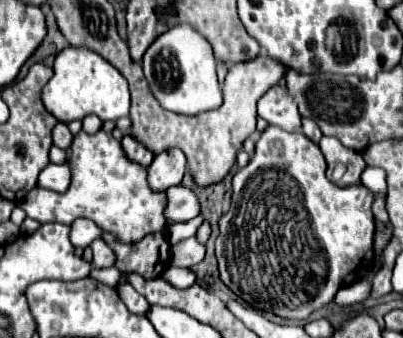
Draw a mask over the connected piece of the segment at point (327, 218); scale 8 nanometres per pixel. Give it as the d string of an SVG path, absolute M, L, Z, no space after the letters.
M268 127L258 143L256 143L256 153L250 159L250 163L244 169L238 169L238 173L234 175L232 181L232 207L226 215L220 217L218 221L218 239L216 239L216 257L218 257L218 267L220 267L220 279L222 283L232 289L238 297L242 297L246 303L250 303L252 307L258 309L258 295L260 295L260 307L266 307L262 311L270 311L282 319L294 319L294 321L304 321L310 317L310 313L322 309L324 305L328 305L336 291L340 287L348 287L360 279L364 279L372 269L374 269L374 213L372 212L372 203L374 201L373 193L363 185L354 185L349 187L338 187L334 183L330 183L326 179L326 161L324 155L320 151L320 147L312 141L308 141L308 137L304 137L302 133L288 133L276 127Z

